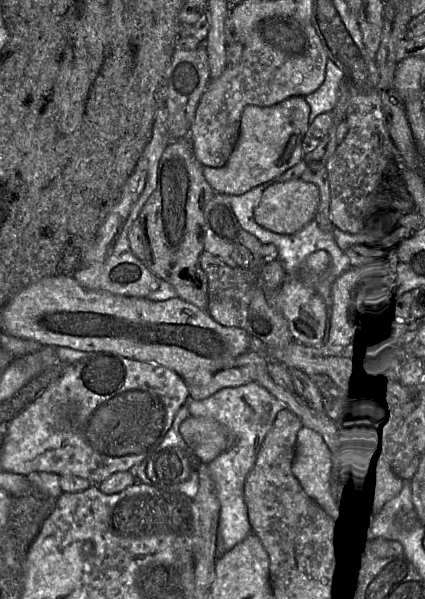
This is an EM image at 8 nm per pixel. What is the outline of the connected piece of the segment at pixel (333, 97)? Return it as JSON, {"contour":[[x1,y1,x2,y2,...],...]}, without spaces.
{"contour":[[328,59,324,82,316,91,304,96,311,109,308,118,309,123,318,115,333,110,337,102,339,85,343,79,343,71,333,60]]}

